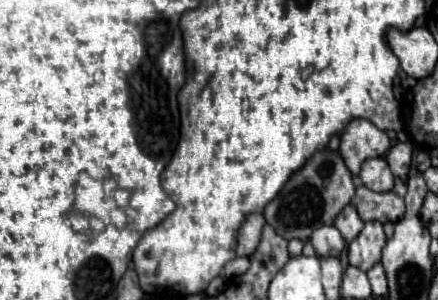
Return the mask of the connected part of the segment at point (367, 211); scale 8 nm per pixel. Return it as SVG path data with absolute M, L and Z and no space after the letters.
M396 179L396 185L388 193L374 193L368 187L360 185L356 187L356 195L352 199L352 205L356 207L362 221L398 221L404 215L404 195L406 185Z

